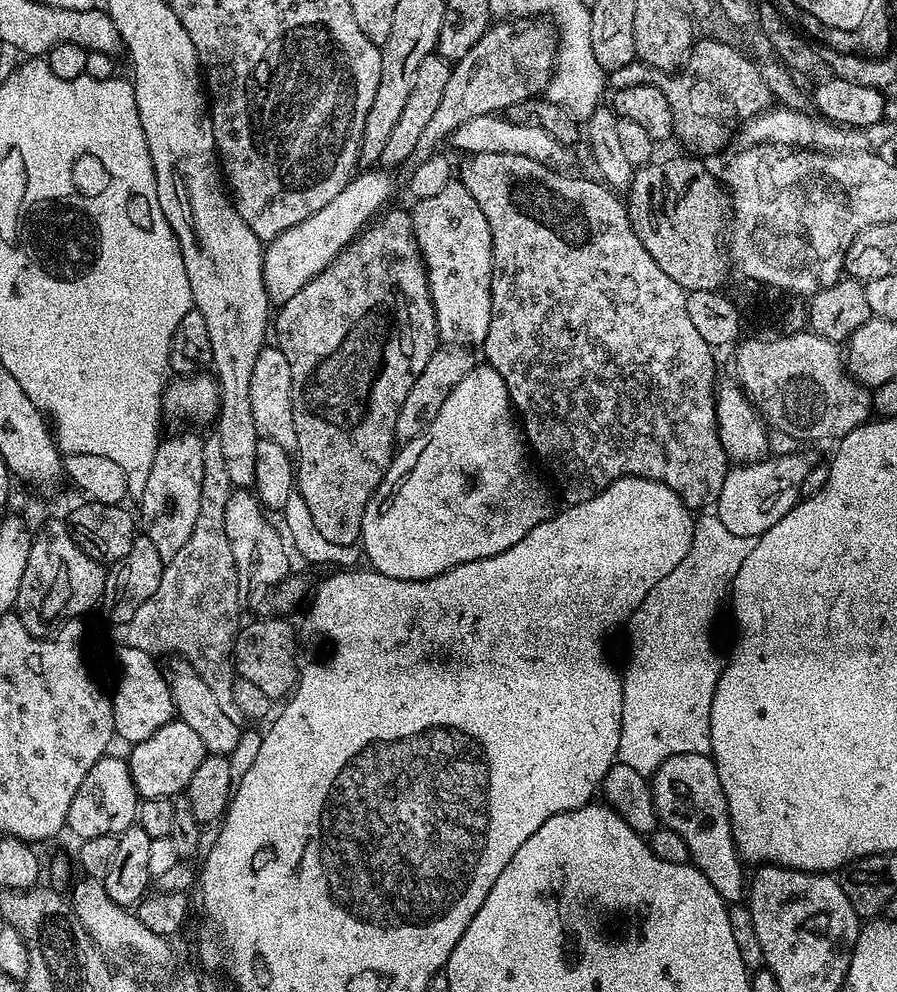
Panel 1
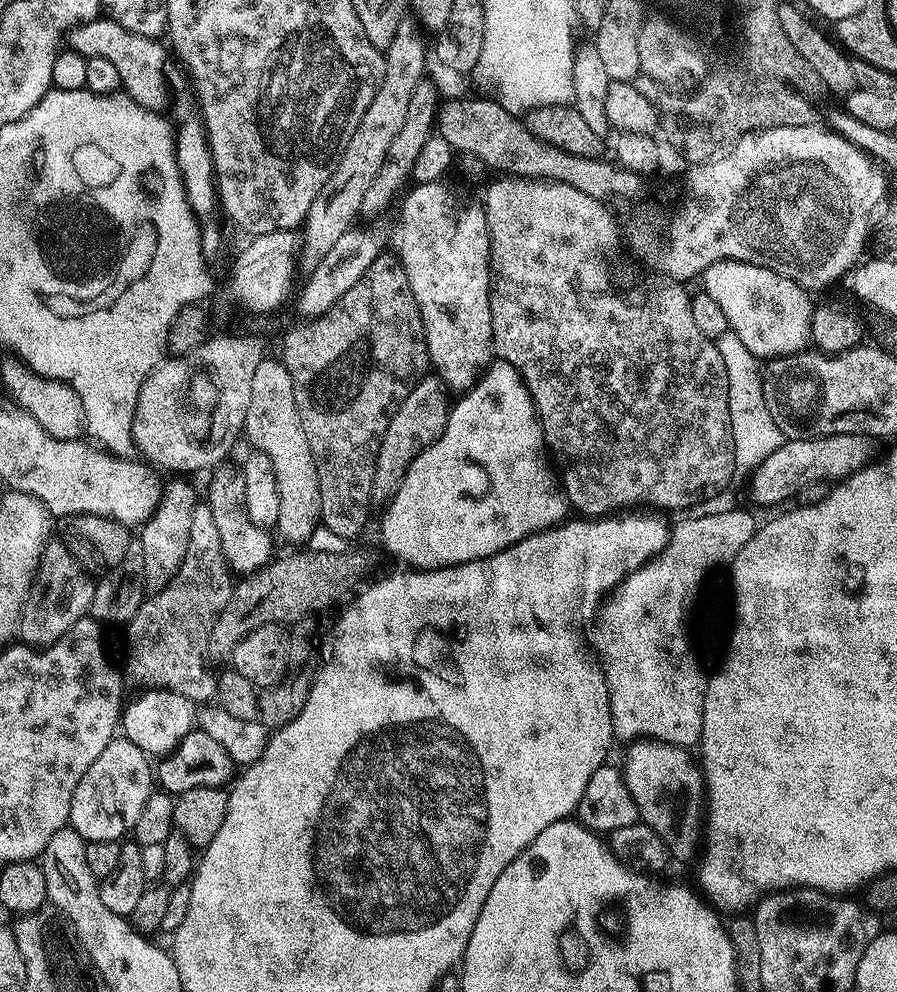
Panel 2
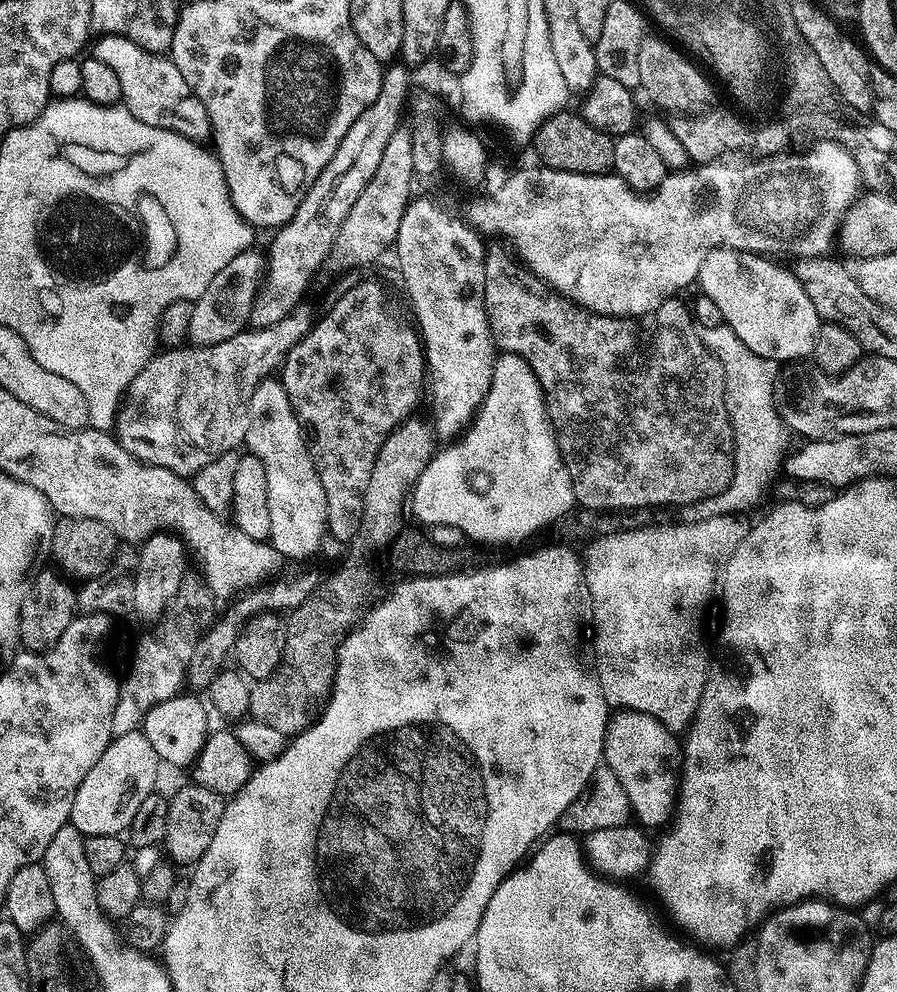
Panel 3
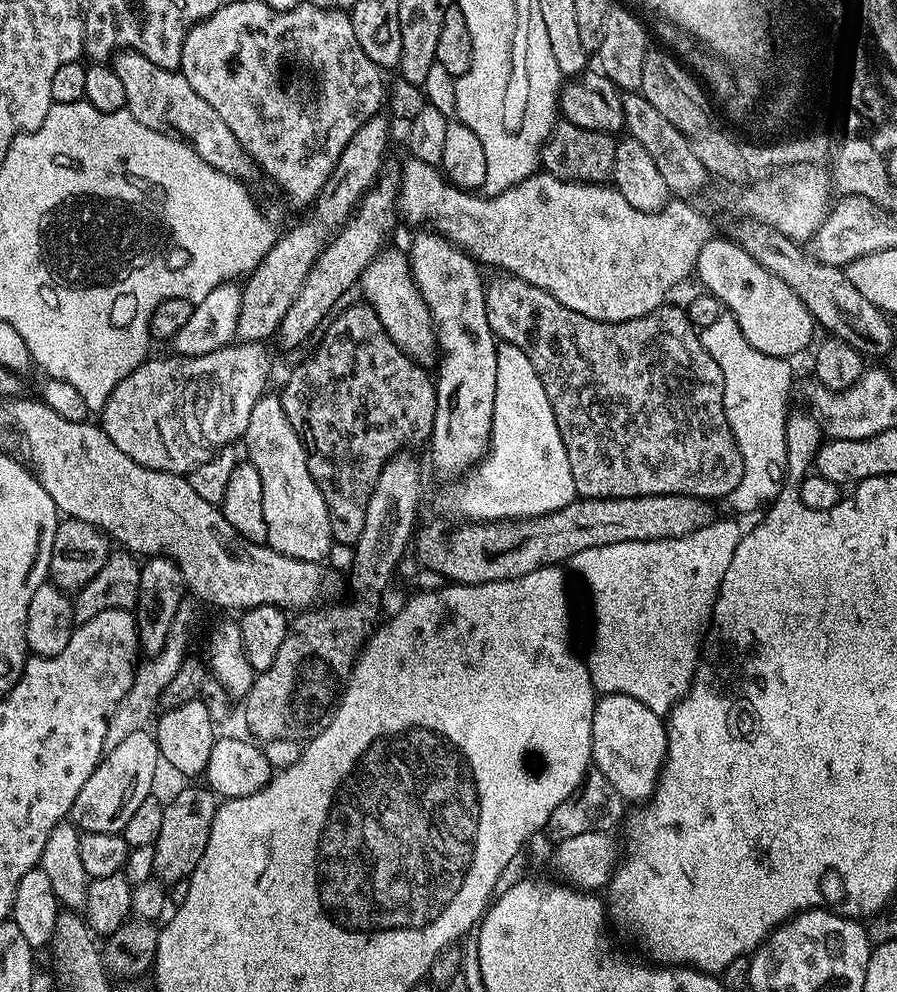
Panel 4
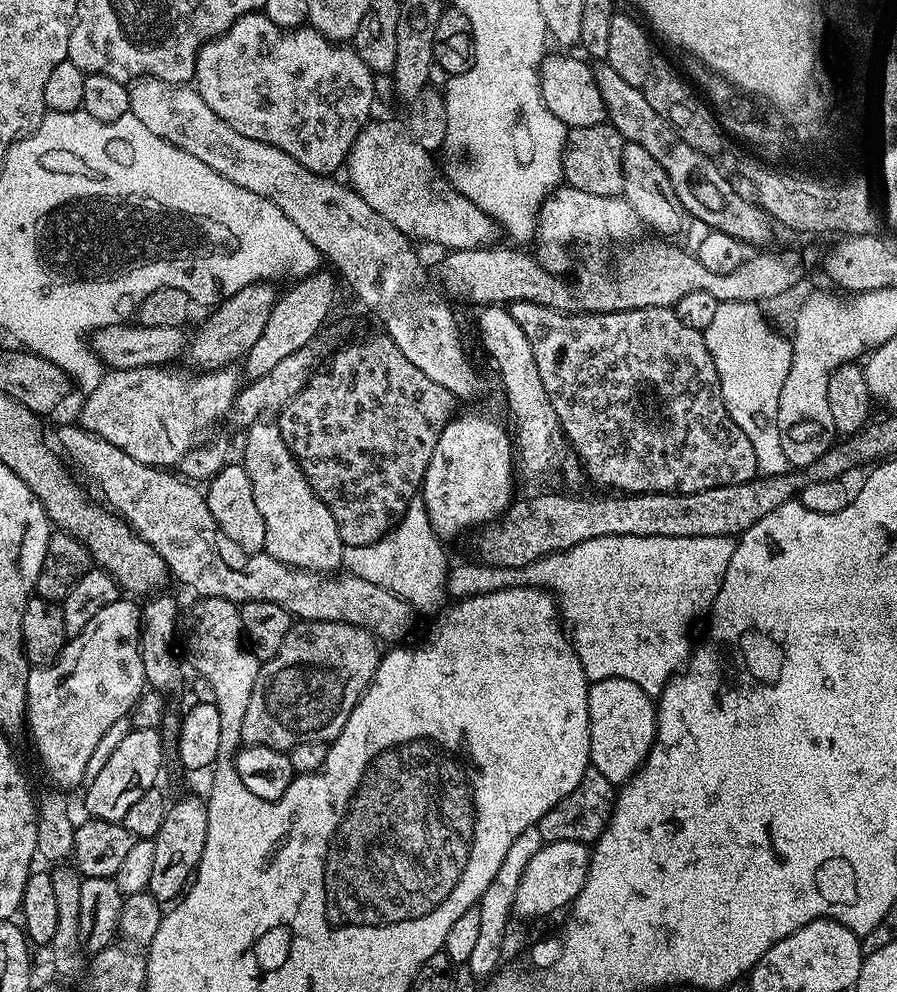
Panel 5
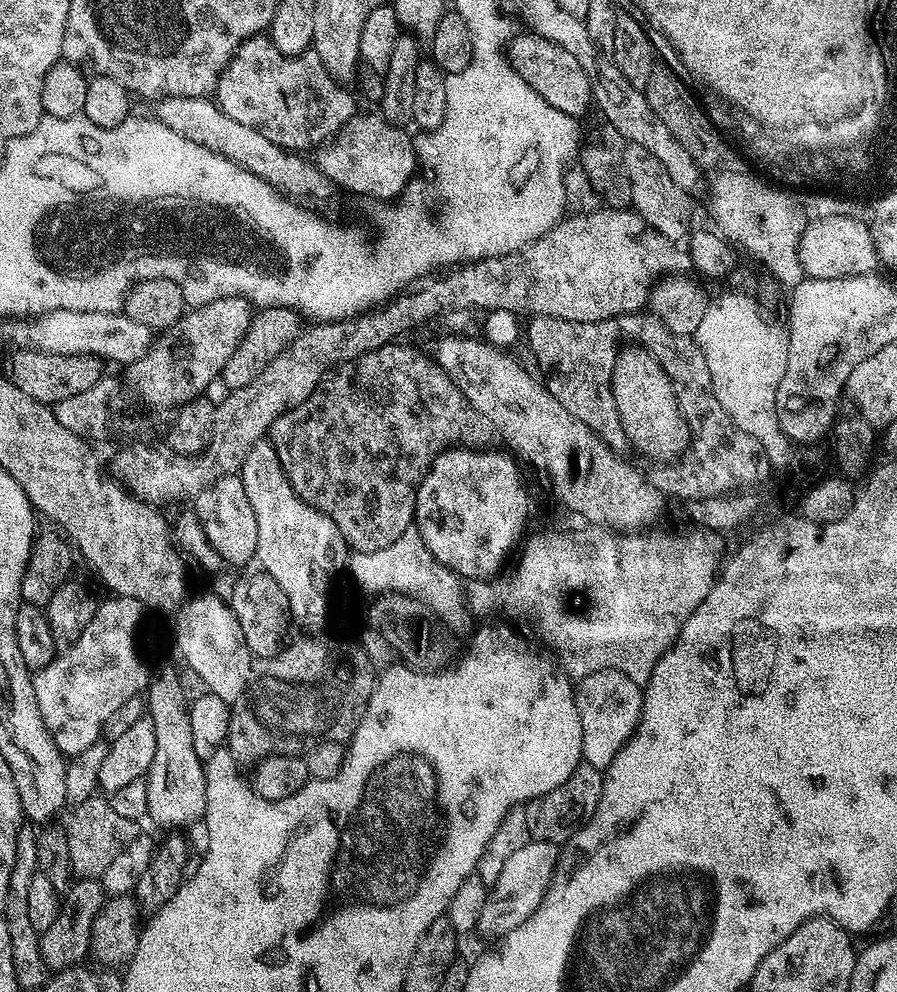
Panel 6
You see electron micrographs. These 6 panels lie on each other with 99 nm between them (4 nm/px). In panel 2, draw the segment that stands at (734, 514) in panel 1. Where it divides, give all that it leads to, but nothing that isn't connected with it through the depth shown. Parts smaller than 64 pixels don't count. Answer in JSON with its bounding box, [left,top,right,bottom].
[751,434,873,508]

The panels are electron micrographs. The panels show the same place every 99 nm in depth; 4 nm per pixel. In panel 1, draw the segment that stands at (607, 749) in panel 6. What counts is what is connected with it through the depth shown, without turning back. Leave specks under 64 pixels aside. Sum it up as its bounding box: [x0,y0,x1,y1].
[650,755,746,901]

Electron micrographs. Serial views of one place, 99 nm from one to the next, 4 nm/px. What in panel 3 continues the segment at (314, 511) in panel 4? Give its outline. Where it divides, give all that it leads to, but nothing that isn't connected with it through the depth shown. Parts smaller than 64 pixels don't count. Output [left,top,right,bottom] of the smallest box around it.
[246,378,328,561]

